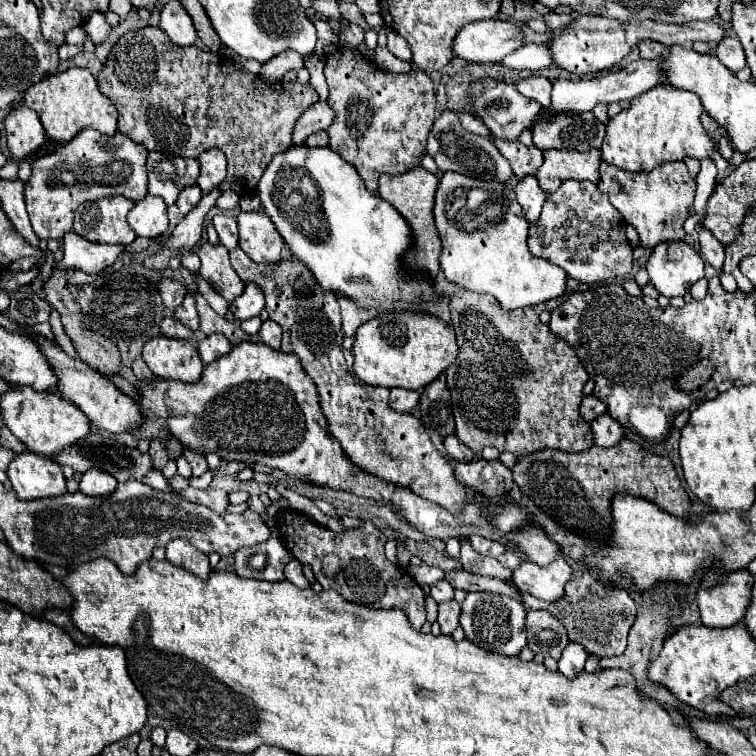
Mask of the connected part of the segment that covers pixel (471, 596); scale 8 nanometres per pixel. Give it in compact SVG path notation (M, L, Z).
M467 593L467 599L461 605L461 627L465 637L483 647L485 651L501 655L519 655L527 645L525 637L525 607L519 599L495 595L495 593Z

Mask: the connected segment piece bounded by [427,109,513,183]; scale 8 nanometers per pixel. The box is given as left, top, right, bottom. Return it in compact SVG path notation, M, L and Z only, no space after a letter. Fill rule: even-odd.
M443 111L443 115L433 123L433 129L429 133L429 143L427 143L429 155L435 159L437 167L445 171L455 171L461 175L469 175L481 181L499 181L499 183L509 183L513 177L513 169L509 167L509 161L497 151L491 139L485 139L481 135L473 135L465 131L453 111Z

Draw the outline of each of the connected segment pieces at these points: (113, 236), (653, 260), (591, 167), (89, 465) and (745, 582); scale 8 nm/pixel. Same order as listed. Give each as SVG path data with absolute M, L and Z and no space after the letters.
M123 195L81 203L75 211L75 233L93 243L129 245L137 237L127 223L127 213L133 205L135 201Z
M685 241L659 243L647 261L647 271L655 289L665 297L683 297L689 287L705 277L701 255Z
M549 149L543 151L543 165L535 175L539 179L539 187L545 193L553 193L567 179L597 183L599 163L601 163L601 151L597 149L589 149L585 153Z
M91 427L91 433L85 439L81 439L81 443L77 443L77 447L69 447L69 451L61 451L61 455L51 457L51 459L57 461L59 465L69 465L73 471L79 471L79 473L97 467L105 473L111 473L117 481L127 481L129 477L133 477L141 483L147 483L147 485L155 487L155 489L169 489L167 479L163 477L161 471L153 469L151 457L147 453L139 453L137 449L131 451L127 445L113 443L111 433L105 433L99 427Z
M747 569L733 573L707 573L697 591L701 621L705 627L733 627L741 623L751 603L755 577Z

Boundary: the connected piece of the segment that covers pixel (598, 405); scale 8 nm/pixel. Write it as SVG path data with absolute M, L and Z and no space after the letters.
M589 395L589 397L585 397L583 399L583 403L581 403L581 417L585 419L585 421L593 421L597 415L601 415L601 413L605 413L607 411L607 403L603 403L599 397L595 397L595 395Z

